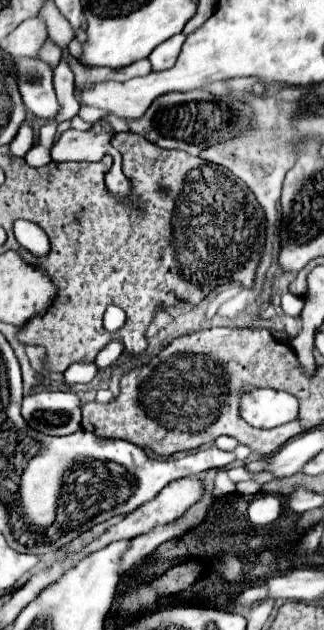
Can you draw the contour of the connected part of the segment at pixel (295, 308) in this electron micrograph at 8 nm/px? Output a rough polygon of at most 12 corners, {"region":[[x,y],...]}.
{"region":[[282,294],[284,314],[302,312],[302,296]]}

